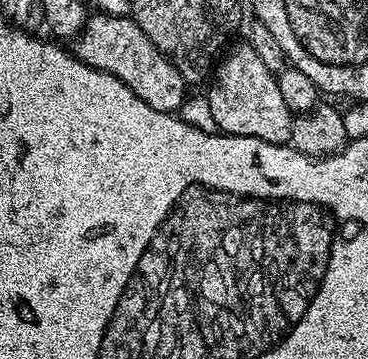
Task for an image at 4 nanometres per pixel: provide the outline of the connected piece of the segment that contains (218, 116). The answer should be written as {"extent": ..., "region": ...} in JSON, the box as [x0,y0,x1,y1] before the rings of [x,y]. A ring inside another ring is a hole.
{"extent":[209,41,295,144],"region":[[[241,41],[238,47],[232,47],[220,56],[211,75],[213,84],[209,87],[209,115],[213,118],[212,126],[223,135],[255,137],[268,143],[288,144],[295,115],[289,111],[279,93],[277,75],[263,65],[259,53],[255,53],[248,42]]]}

